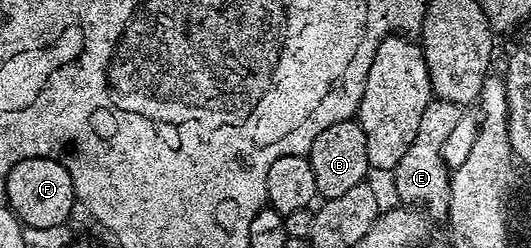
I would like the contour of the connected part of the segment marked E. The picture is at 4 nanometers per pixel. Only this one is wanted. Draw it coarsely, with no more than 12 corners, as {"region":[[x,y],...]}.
{"region":[[429,100],[411,149],[393,168],[402,204],[448,220],[443,145],[463,111]]}

